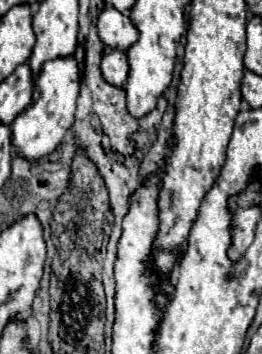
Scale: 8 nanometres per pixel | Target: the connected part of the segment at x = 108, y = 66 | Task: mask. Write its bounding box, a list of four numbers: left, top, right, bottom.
[101,51,129,87]

